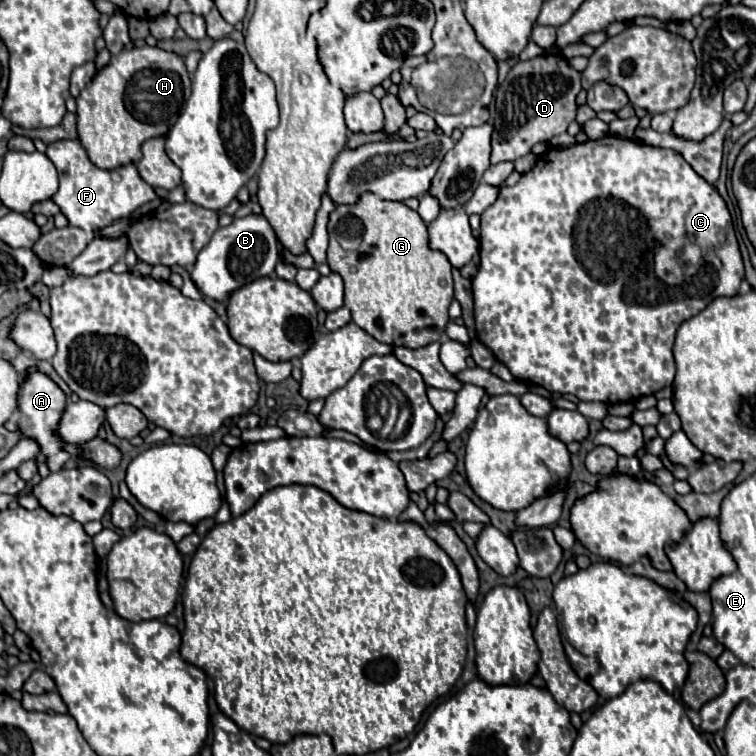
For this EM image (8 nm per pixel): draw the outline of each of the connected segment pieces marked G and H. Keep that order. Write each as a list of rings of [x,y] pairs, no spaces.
[[[364,193],[356,205],[336,207],[328,223],[328,233],[328,265],[344,279],[344,305],[352,311],[352,321],[358,327],[390,347],[420,349],[444,337],[450,321],[448,307],[454,299],[452,265],[440,251],[432,251],[428,247],[428,231],[416,211],[404,203],[382,201],[372,193]]]
[[[148,45],[122,51],[120,55],[114,55],[110,63],[94,75],[94,79],[84,87],[84,91],[76,99],[78,141],[86,149],[88,159],[100,169],[118,169],[122,165],[136,163],[140,159],[142,141],[152,137],[164,137],[168,129],[176,123],[188,95],[190,95],[190,77],[182,57]]]

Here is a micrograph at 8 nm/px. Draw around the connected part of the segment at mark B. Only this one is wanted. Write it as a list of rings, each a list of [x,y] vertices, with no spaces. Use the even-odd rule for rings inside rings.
[[[248,215],[248,217],[240,217],[240,219],[234,219],[228,227],[220,227],[216,231],[216,235],[212,237],[212,241],[200,251],[198,255],[198,261],[196,265],[192,267],[192,273],[190,273],[190,279],[194,281],[194,285],[198,287],[198,291],[208,297],[208,299],[214,299],[214,301],[228,301],[228,297],[238,291],[240,287],[260,279],[260,277],[270,277],[274,273],[274,267],[278,263],[278,239],[276,239],[276,233],[272,231],[270,223],[262,217],[262,215]]]

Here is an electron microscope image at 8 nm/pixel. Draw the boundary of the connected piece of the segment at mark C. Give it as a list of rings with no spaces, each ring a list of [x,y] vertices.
[[[616,135],[608,137],[608,141],[600,139],[576,143],[572,147],[552,147],[538,157],[536,165],[530,171],[526,171],[516,185],[500,187],[496,203],[492,203],[482,213],[480,267],[476,277],[472,279],[476,335],[488,349],[492,349],[498,361],[502,361],[516,379],[540,385],[550,393],[574,395],[580,401],[602,403],[634,401],[642,395],[656,393],[656,389],[660,391],[674,379],[676,367],[672,357],[672,345],[680,323],[702,311],[712,299],[722,295],[732,297],[738,293],[740,281],[744,279],[744,263],[736,239],[728,237],[730,229],[732,215],[716,187],[704,181],[684,161],[684,157],[672,149],[648,147],[632,139],[620,139]]]

